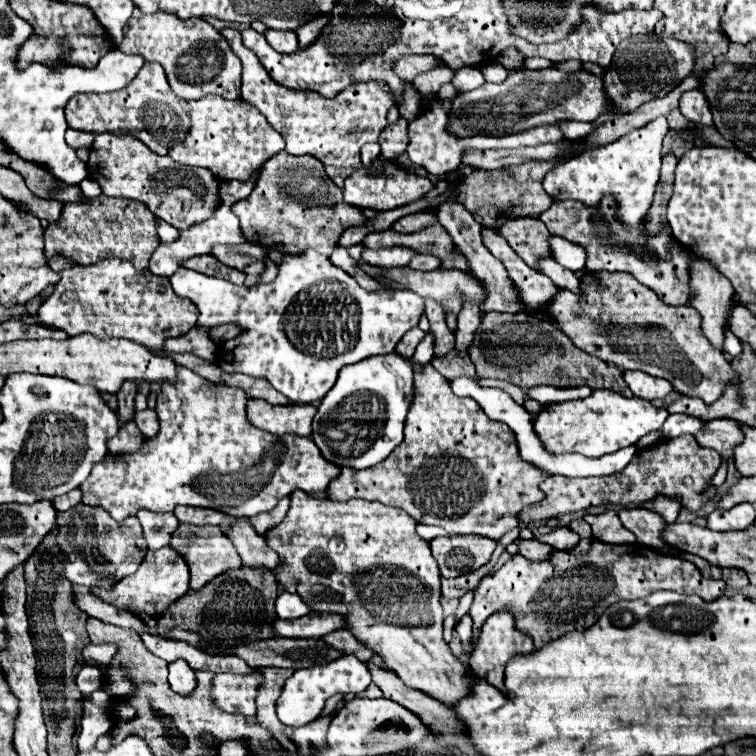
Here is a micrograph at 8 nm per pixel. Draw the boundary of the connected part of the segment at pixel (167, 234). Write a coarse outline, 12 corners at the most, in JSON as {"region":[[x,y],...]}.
{"region":[[159,222],[161,244],[175,242],[179,232]]}

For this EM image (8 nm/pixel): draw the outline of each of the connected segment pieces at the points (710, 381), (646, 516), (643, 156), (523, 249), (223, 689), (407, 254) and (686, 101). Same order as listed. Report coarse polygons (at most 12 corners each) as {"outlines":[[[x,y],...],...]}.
{"outlines":[[[587,272],[549,316],[621,370],[713,404],[739,376],[691,306]],[[623,508],[617,516],[623,526],[663,554],[675,548],[661,544],[667,524],[655,512]],[[667,120],[555,166],[553,200],[611,194],[635,228],[653,202]],[[517,218],[499,236],[537,272],[551,256],[549,230],[539,218]],[[215,674],[215,704],[253,716],[261,674]],[[395,246],[363,250],[361,260],[389,269],[407,266],[418,252]],[[701,90],[683,92],[679,110],[689,122],[713,126]]]}

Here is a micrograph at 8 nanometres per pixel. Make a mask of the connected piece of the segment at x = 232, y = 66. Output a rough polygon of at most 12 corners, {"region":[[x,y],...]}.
{"region":[[129,18],[119,50],[185,100],[241,96],[241,60],[203,18]]}

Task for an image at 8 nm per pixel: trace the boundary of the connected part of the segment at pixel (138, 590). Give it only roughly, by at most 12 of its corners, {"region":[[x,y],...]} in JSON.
{"region":[[173,548],[147,552],[141,568],[93,592],[149,616],[189,590],[189,568]]}

